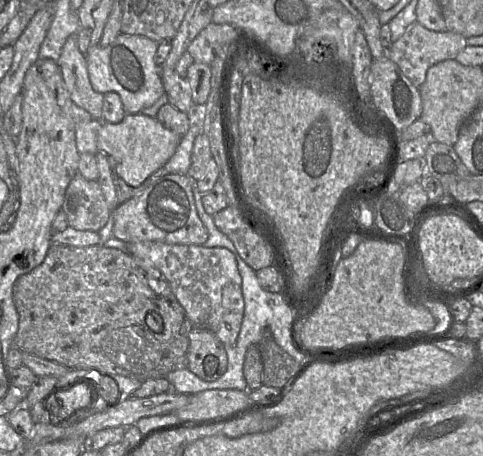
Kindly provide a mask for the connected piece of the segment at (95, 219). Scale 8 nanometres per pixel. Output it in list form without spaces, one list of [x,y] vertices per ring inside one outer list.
[[[77,173],[68,184],[61,209],[67,216],[68,225],[76,230],[98,232],[108,221],[112,212],[97,180],[86,180]]]

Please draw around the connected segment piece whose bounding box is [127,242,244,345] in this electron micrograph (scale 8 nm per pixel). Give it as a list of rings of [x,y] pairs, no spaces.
[[[137,242],[127,244],[127,252],[157,268],[169,284],[193,327],[208,329],[224,345],[234,345],[244,316],[242,278],[231,251],[223,247],[195,244]]]

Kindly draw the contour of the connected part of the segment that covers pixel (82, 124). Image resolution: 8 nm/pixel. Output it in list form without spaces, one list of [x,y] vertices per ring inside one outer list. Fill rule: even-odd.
[[[72,105],[71,117],[75,126],[76,147],[80,154],[89,153],[96,155],[97,134],[102,124],[101,119],[94,118],[83,108]]]

